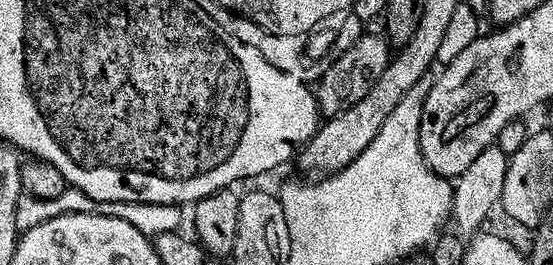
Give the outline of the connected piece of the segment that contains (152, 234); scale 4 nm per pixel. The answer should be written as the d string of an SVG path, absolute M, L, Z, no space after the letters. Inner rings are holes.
M69 187L58 199L46 199L45 201L36 201L33 197L22 195L18 199L16 208L16 228L21 234L34 231L34 227L42 227L42 223L50 223L50 219L65 217L68 213L89 213L90 215L102 215L110 219L122 219L122 223L130 223L130 227L138 227L142 235L149 239L155 239L158 235L167 233L179 233L182 226L180 224L186 221L186 213L178 205L151 205L150 203L102 203L90 199L82 191Z

